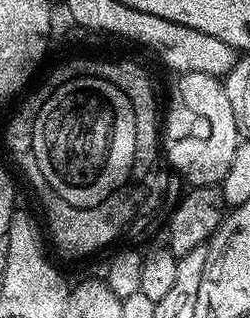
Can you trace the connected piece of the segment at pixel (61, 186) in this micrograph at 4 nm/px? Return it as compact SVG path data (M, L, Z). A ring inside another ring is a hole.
M74 77L65 85L59 85L40 108L34 123L34 159L38 159L38 167L42 175L46 175L46 183L71 205L98 204L119 190L132 172L134 145L135 111L130 99L110 81L100 77Z

